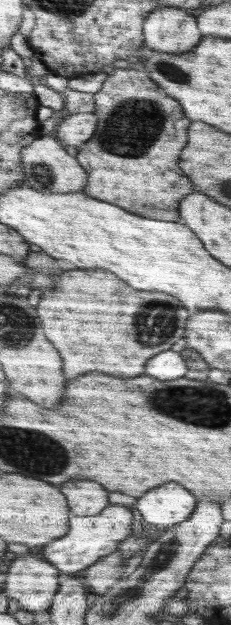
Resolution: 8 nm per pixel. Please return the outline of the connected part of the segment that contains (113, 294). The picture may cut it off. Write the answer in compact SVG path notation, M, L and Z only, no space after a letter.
M103 269L68 270L54 278L56 288L38 302L44 334L60 352L66 378L78 378L94 370L124 378L140 376L144 374L146 360L170 350L184 336L191 314L175 296L138 292Z

